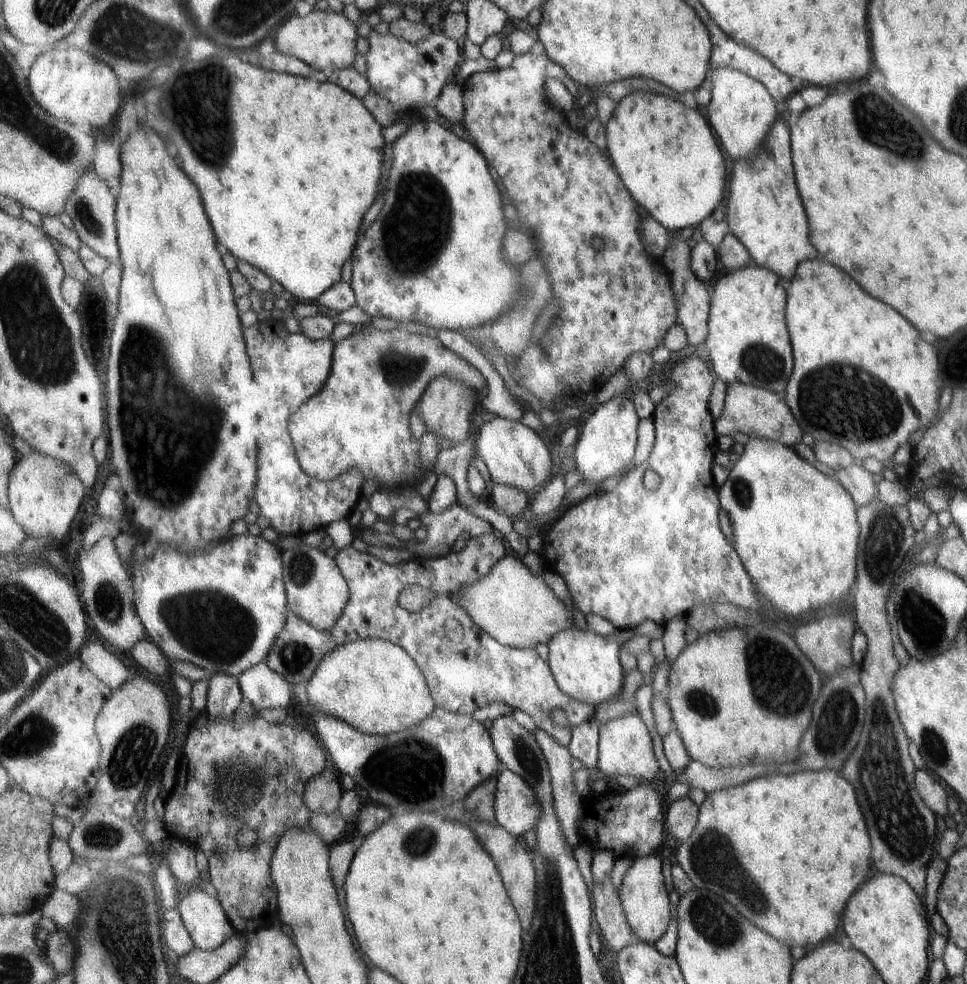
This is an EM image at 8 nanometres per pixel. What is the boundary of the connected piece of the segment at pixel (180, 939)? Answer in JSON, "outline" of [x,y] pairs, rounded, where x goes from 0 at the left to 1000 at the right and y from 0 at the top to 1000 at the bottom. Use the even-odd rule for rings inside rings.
{"outline":[[[174,924],[168,928],[168,934],[169,951],[174,956],[175,963],[186,974],[196,971],[204,959],[190,937],[186,924]]]}

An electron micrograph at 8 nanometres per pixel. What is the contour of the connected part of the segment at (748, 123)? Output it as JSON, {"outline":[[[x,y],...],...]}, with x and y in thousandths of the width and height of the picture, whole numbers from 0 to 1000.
{"outline":[[[763,70],[737,71],[736,79],[736,99],[731,106],[732,122],[736,122],[736,130],[740,130],[740,138],[744,138],[745,146],[749,146],[755,162],[775,162],[786,154],[790,141],[805,122],[804,106],[786,82]]]}

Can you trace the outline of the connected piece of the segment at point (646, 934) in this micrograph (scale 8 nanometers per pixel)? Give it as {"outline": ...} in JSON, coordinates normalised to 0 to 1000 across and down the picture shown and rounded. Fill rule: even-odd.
{"outline":[[[677,869],[658,872],[644,893],[640,908],[659,955],[678,959],[690,950],[698,925],[693,915],[693,907],[689,902],[686,874]]]}

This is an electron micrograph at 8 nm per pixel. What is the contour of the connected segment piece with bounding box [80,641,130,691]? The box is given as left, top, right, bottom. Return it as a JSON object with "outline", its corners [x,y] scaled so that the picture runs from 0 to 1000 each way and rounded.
{"outline":[[[104,651],[90,654],[83,668],[117,702],[122,702],[134,691],[134,679]]]}

